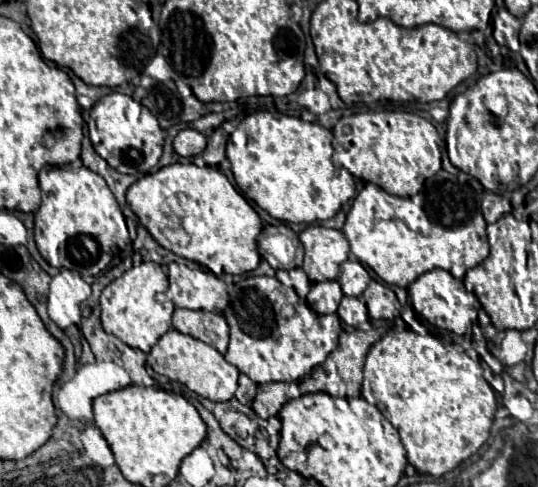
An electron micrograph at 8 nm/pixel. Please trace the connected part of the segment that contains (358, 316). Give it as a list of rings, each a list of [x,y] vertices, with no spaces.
[[[345,296],[341,300],[337,314],[349,326],[359,326],[359,324],[363,324],[363,322],[369,320],[367,306],[363,304],[363,300],[361,298],[351,298],[351,296]]]

